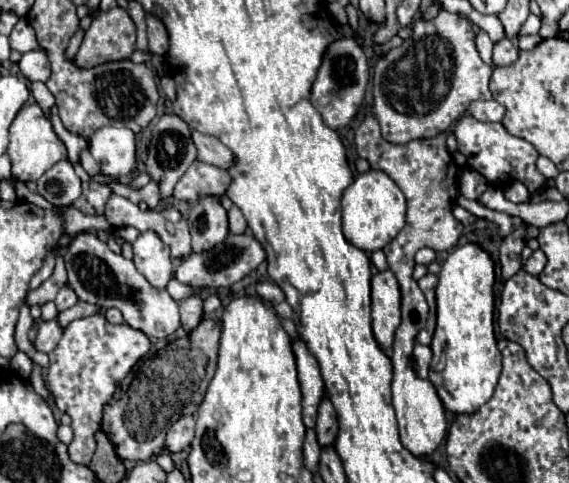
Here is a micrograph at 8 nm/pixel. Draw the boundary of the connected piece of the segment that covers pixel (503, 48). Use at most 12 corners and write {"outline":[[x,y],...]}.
{"outline":[[501,39],[493,47],[493,65],[511,65],[519,57],[513,41]]}

